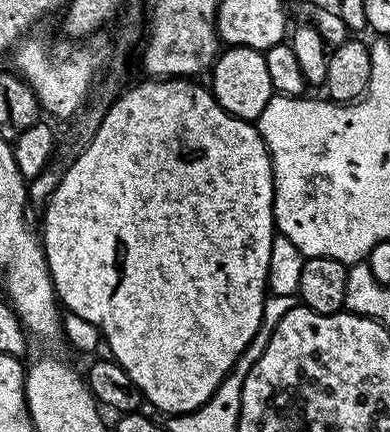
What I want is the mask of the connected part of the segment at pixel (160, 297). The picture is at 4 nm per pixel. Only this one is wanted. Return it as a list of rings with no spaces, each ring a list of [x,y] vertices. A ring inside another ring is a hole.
[[[185,77],[146,81],[150,82],[142,82],[131,90],[123,89],[106,110],[100,132],[96,132],[92,144],[84,148],[80,160],[68,168],[64,180],[60,180],[56,192],[46,203],[40,237],[42,248],[46,251],[50,279],[54,282],[54,293],[58,295],[61,305],[98,329],[104,346],[110,349],[109,357],[131,377],[132,384],[139,389],[147,403],[150,401],[156,409],[163,410],[163,415],[173,416],[200,409],[226,379],[244,348],[248,348],[252,336],[256,336],[262,327],[262,312],[268,306],[266,277],[276,237],[274,173],[270,153],[257,125],[232,116],[216,99],[208,97],[207,87],[205,90],[194,83],[197,81]]]

